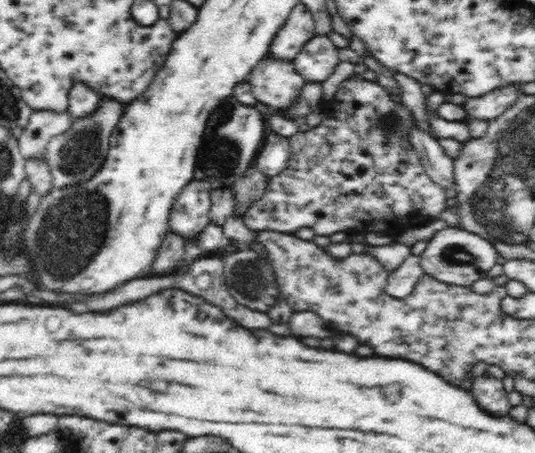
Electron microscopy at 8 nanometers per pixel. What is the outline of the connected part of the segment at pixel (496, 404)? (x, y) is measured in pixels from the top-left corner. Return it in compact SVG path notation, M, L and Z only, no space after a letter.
M481 372L473 382L473 397L477 405L497 417L503 417L509 413L511 405L507 399L507 392L503 389L503 382L498 378L486 377Z

